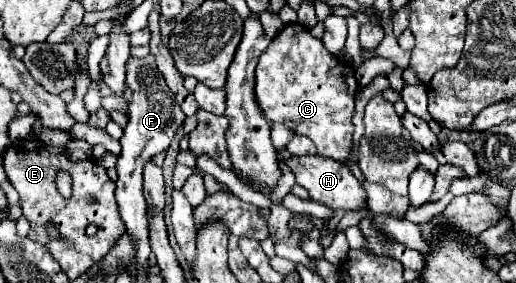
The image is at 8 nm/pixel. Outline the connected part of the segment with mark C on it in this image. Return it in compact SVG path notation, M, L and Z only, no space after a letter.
M294 23L286 25L268 45L268 49L260 55L258 67L256 67L256 99L262 107L262 113L268 121L284 123L288 129L292 129L298 135L306 135L314 141L316 149L324 157L332 157L340 163L344 163L352 151L352 135L354 135L354 97L358 91L358 81L354 77L354 69L350 63L338 61L322 43L322 39L316 39L310 35L310 29Z

